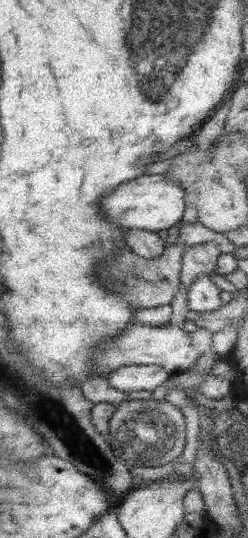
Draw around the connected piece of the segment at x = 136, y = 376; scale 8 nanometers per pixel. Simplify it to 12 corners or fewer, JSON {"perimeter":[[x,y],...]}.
{"perimeter":[[158,365],[120,367],[106,376],[117,391],[152,392],[171,374]]}

